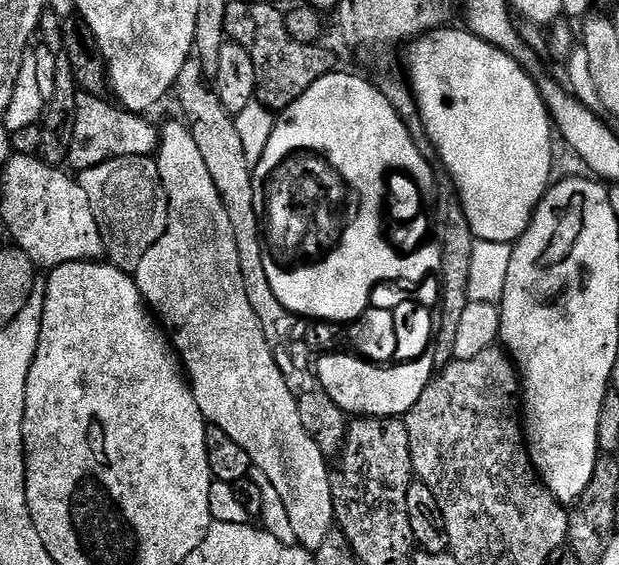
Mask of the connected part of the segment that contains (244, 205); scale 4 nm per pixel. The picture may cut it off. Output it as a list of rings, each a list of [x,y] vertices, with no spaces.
[[[196,59],[184,63],[178,76],[177,93],[178,105],[183,113],[181,116],[192,139],[196,139],[196,147],[212,175],[212,183],[216,183],[216,191],[220,191],[224,211],[228,211],[228,223],[232,223],[232,231],[236,235],[236,251],[240,251],[240,275],[244,275],[244,292],[248,295],[248,303],[252,303],[252,311],[256,311],[256,319],[260,319],[260,327],[264,327],[264,339],[268,339],[272,359],[276,359],[276,367],[280,367],[280,375],[284,375],[284,383],[288,383],[288,391],[292,391],[292,399],[296,399],[300,423],[304,423],[304,431],[312,435],[322,453],[337,455],[342,452],[342,444],[346,441],[348,417],[332,399],[332,395],[324,391],[312,364],[312,357],[310,361],[310,345],[306,342],[307,322],[298,314],[288,311],[288,307],[276,299],[276,291],[272,291],[272,273],[264,267],[264,225],[258,222],[254,171],[244,156],[244,146],[236,131],[234,117],[220,103],[211,82],[204,76],[202,65]]]

